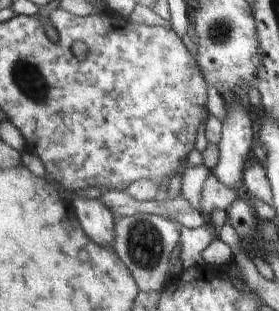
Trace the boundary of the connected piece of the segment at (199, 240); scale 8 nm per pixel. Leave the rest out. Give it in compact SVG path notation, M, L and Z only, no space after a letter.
M212 223L202 225L198 228L179 227L181 250L179 258L183 268L192 268L192 266L202 266L206 264L202 258L202 250L216 240L218 230L212 226Z

